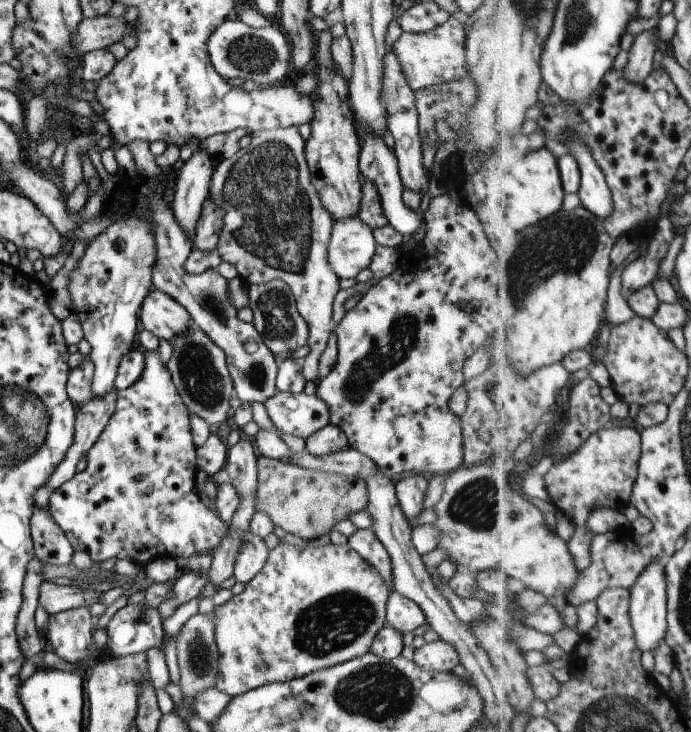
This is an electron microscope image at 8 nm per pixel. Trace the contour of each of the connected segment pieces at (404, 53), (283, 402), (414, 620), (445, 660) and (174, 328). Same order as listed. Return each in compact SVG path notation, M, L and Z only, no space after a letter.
M450 17L448 22L444 22L432 32L402 33L393 44L392 53L396 54L396 58L402 66L402 74L413 91L468 77L466 32L464 32L463 24L454 17Z
M277 390L264 406L275 428L303 440L308 440L329 423L326 403L317 394L293 395Z
M394 590L387 600L387 624L402 634L427 624L422 609L412 600Z
M440 639L416 649L412 661L427 671L452 672L460 658L455 648Z
M155 289L150 290L142 302L140 324L160 340L171 343L176 336L186 334L192 328L193 321L184 306Z

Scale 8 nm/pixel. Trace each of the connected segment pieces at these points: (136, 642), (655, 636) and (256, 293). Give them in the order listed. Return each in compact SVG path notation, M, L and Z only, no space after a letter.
M144 599L138 604L128 604L118 610L106 626L108 639L105 646L108 646L114 656L145 653L151 648L160 646L164 638L162 623L159 609L148 606Z
M652 562L640 576L638 582L632 588L632 624L636 630L636 640L642 652L654 652L660 648L660 644L667 638L669 630L669 594L668 574L666 565Z
M274 279L264 284L248 287L249 307L253 312L253 325L258 329L264 344L271 350L278 362L291 358L292 352L307 344L309 330L302 315L298 312L295 296L284 280Z

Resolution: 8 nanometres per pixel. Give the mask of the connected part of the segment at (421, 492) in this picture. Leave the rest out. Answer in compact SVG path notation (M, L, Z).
M405 474L396 484L395 491L406 520L412 524L424 510L424 498L429 478L417 474Z

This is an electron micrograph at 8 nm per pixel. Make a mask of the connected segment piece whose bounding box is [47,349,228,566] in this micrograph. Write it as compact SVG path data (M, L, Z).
M142 351L144 370L128 390L118 391L116 412L100 438L85 454L87 466L50 494L47 510L68 537L74 552L86 552L94 563L104 560L132 560L145 566L160 557L183 558L213 552L226 536L227 524L213 508L207 507L196 490L199 471L196 446L190 430L190 414L170 371L162 364L157 351Z

